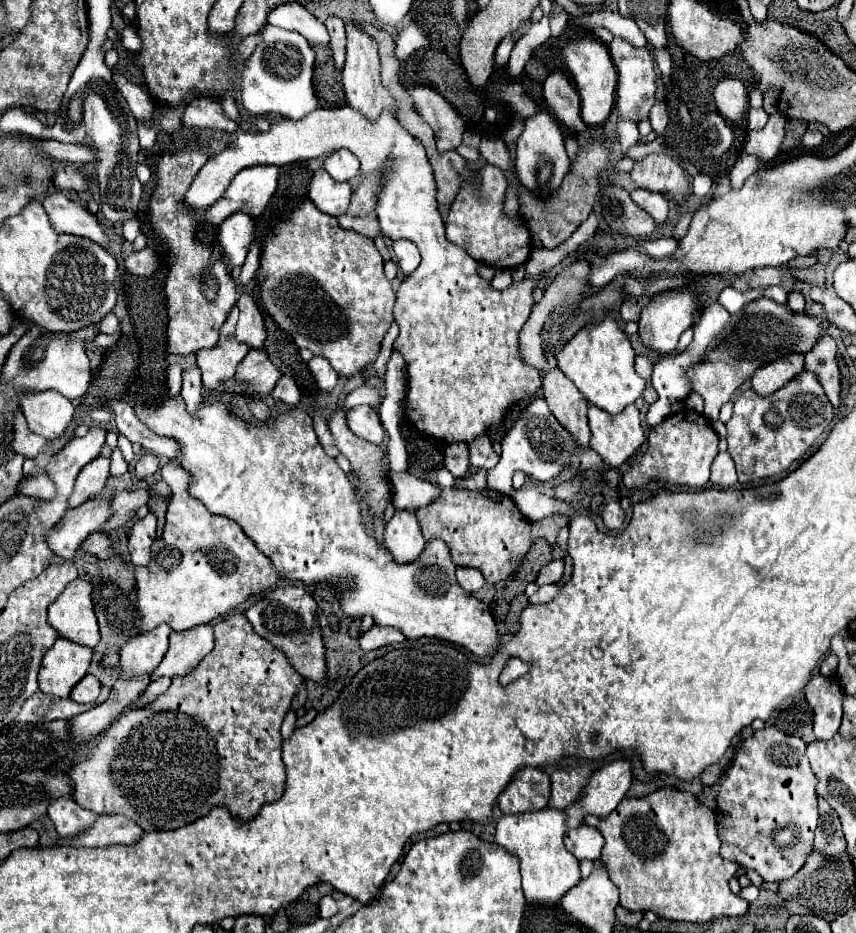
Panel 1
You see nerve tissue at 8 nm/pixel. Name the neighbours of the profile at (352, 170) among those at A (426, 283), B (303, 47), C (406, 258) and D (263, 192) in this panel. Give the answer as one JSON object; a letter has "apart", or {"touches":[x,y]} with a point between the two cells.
{"A":{"touches":[351,152]},"B":"apart","C":"apart","D":"apart"}

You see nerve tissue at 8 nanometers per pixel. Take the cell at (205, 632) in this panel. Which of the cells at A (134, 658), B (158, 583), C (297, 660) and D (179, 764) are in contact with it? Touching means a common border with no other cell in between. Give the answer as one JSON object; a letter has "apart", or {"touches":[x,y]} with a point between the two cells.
{"A":{"touches":[164,654]},"B":{"touches":[191,627]},"C":"apart","D":{"touches":[201,659]}}

